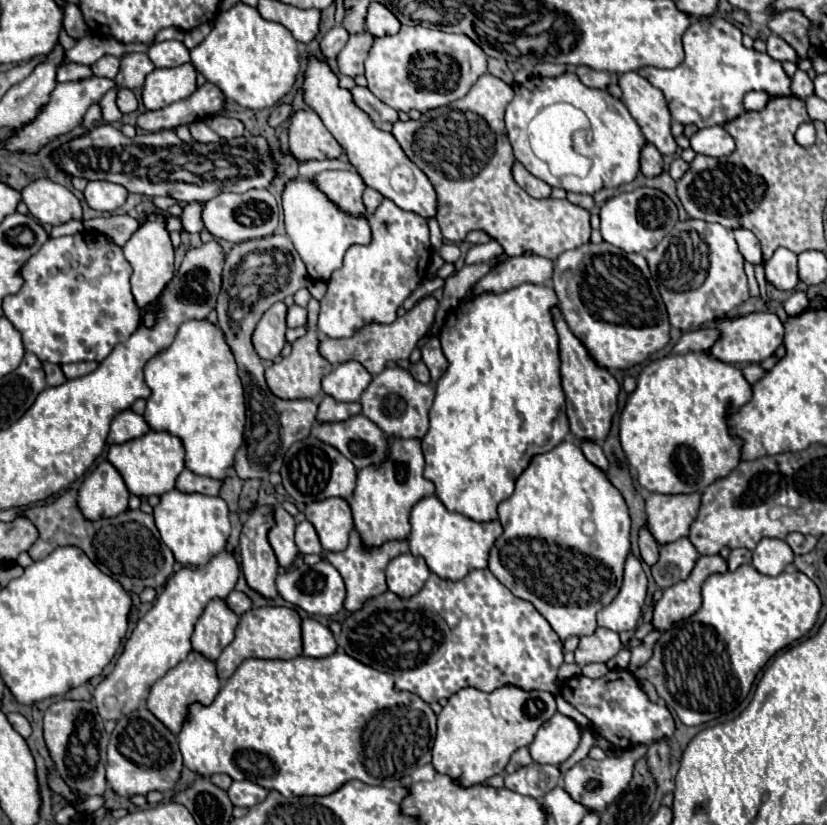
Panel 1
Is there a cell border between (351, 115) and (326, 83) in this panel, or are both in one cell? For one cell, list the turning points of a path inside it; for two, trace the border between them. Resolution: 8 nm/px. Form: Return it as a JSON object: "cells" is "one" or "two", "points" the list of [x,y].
{"cells":"one","points":[[334,104]]}

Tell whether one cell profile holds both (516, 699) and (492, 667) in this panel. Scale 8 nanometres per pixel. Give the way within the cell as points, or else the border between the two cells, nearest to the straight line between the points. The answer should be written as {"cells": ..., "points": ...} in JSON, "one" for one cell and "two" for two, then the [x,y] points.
{"cells":"two","points":[[461,691],[462,689],[472,688],[484,693],[493,693],[496,689],[514,686],[524,691],[545,691],[555,696]]}

